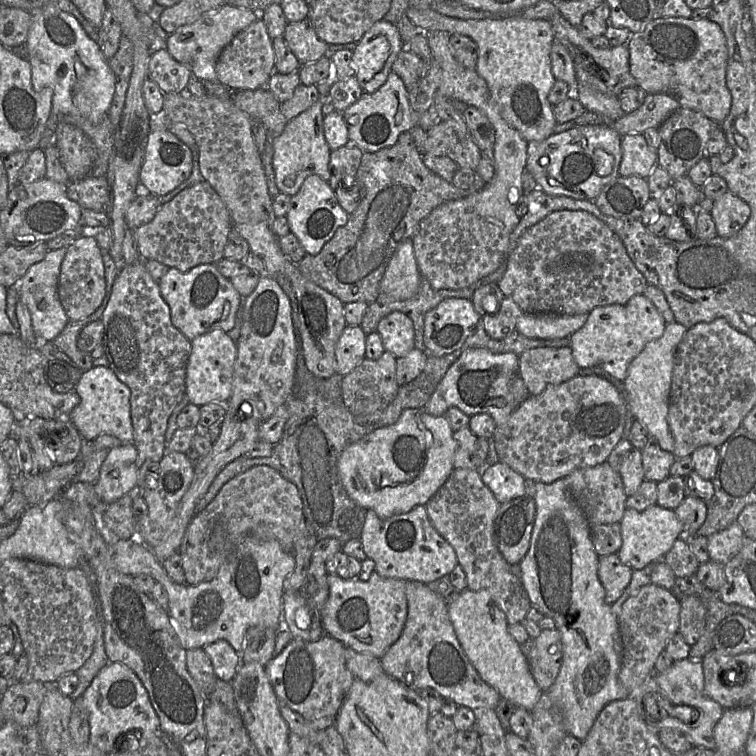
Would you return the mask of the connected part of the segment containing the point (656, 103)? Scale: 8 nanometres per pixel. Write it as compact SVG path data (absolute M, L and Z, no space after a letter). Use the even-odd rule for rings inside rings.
M647 94L638 109L617 119L611 126L621 136L643 133L647 129L660 127L679 107L680 104L668 94Z

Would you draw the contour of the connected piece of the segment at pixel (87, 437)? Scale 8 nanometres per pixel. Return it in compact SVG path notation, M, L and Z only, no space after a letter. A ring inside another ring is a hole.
M96 366L83 371L76 391L80 397L80 402L68 414L68 418L84 441L93 441L101 435L110 434L117 437L122 443L133 442L131 391L126 384L118 379L111 368Z

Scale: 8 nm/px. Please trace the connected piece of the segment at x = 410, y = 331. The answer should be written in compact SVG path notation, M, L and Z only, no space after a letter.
M394 311L383 317L376 332L381 336L385 351L396 358L415 349L415 333L412 320L403 312Z

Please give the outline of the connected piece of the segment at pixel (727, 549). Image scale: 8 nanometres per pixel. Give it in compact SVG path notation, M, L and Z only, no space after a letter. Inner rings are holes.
M736 521L707 538L709 558L725 565L741 550L744 542L745 536Z

